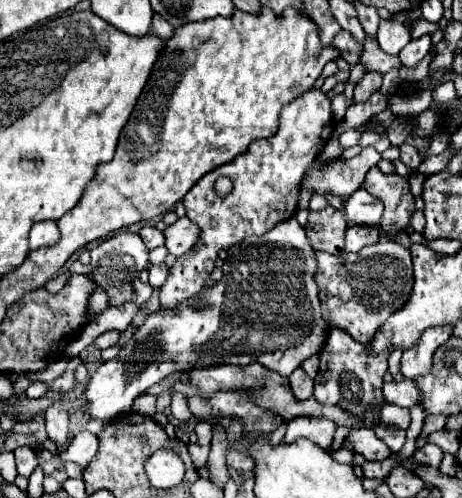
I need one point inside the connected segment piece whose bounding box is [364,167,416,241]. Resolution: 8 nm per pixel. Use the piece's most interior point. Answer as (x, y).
(393, 190)

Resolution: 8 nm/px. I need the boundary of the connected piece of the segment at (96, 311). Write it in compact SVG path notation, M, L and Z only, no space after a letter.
M100 287L90 295L90 301L88 301L88 315L90 317L98 317L104 309L106 309L106 303L108 301L108 295L106 295L106 291L102 291Z

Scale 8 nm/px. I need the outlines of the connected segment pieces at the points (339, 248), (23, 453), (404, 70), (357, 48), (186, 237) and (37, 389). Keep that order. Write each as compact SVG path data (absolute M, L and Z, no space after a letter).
M330 205L322 211L310 211L308 223L304 225L310 245L316 251L326 251L332 255L340 255L344 251L346 229L348 229L348 221L344 213Z
M16 447L14 455L16 455L18 475L30 477L30 473L38 467L38 455L36 455L36 451L32 447Z
M430 49L426 57L414 68L402 67L400 69L400 78L404 82L417 83L430 75L429 65L434 57L434 49Z
M340 31L334 37L334 47L340 51L340 57L344 57L350 65L356 65L362 55L362 45L356 43L348 31Z
M186 215L180 217L174 225L168 225L164 229L166 235L166 247L172 255L180 257L184 255L188 249L192 249L196 245L196 241L200 239L200 227L196 227Z
M40 381L32 383L32 385L26 389L26 397L30 397L30 399L38 399L38 397L44 397L44 395L48 395L48 393L50 393L48 383L40 383Z

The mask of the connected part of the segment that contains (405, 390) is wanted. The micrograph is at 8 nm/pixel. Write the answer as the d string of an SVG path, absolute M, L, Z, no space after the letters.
M400 381L400 383L384 383L384 399L398 407L412 407L422 403L422 395L418 393L414 381Z

